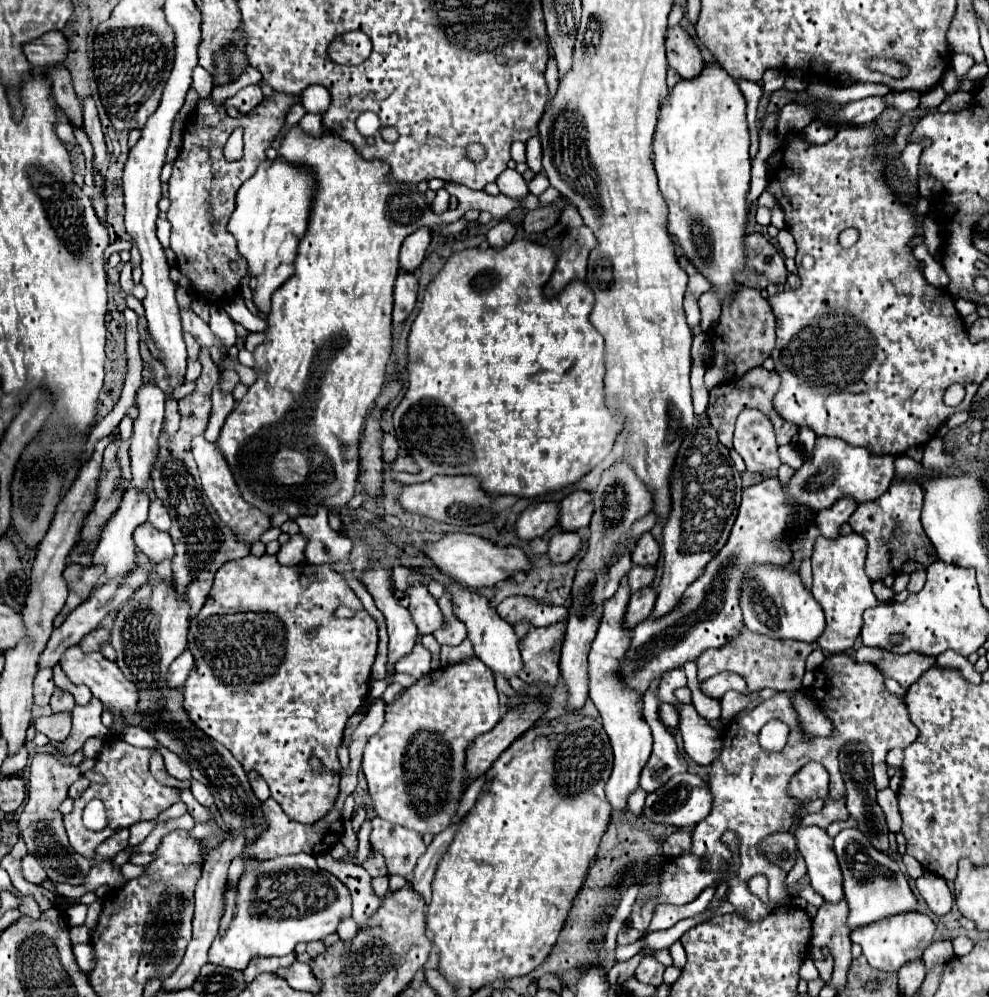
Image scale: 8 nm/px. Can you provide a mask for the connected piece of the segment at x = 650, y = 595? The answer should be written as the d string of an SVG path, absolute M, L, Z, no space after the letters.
M643 588L643 590L637 590L635 594L631 594L631 600L627 604L627 612L623 616L623 626L631 630L639 622L643 622L655 606L655 598L657 598L657 594L651 588Z

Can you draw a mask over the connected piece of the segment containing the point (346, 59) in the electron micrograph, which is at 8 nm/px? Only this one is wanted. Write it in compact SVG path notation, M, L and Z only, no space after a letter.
M347 32L329 44L329 58L339 64L361 64L371 54L371 40L363 32Z

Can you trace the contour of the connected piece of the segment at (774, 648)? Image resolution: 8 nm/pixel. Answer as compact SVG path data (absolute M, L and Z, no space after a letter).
M743 626L741 636L719 650L705 650L697 658L697 676L699 680L707 680L719 672L735 672L747 682L747 692L773 688L773 690L801 690L801 678L805 674L805 658L813 650L811 644L795 642L795 640L773 640L761 634L755 634Z

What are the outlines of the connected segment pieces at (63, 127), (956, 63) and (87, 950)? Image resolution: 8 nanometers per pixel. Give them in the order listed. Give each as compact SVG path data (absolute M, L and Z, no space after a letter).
M56 123L56 134L64 142L70 144L77 144L73 128L69 123Z
M955 54L953 56L953 70L955 70L955 74L957 74L957 78L961 80L961 76L973 66L973 60L971 60L971 56L969 54Z
M90 943L84 944L75 944L73 946L73 954L75 954L75 958L77 958L77 964L79 964L79 968L83 970L83 972L89 972L93 966L91 966L91 958L93 958L93 948L91 948Z

